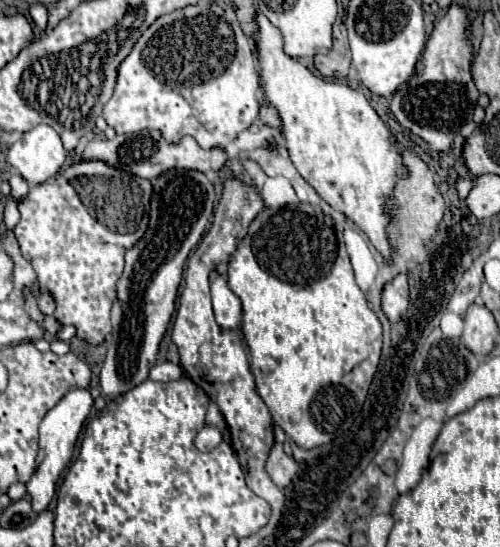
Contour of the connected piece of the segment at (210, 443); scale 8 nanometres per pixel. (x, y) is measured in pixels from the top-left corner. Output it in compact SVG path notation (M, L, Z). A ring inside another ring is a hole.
M204 426L204 428L196 434L196 440L194 440L194 444L196 444L196 448L198 448L200 452L210 452L210 450L214 450L220 442L222 442L222 434L220 434L216 428L210 428L210 426Z

